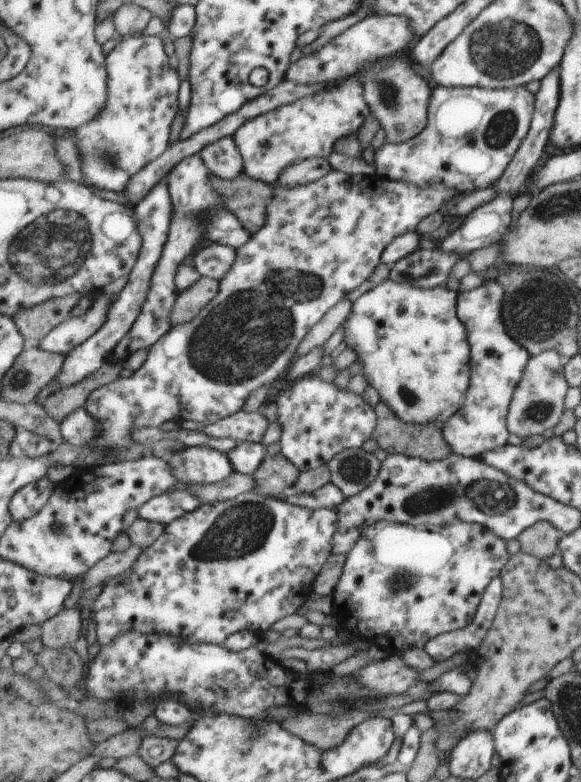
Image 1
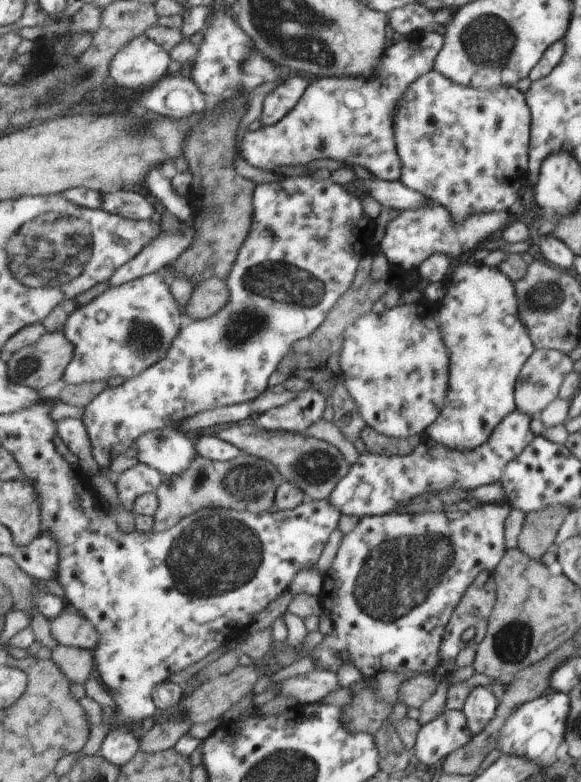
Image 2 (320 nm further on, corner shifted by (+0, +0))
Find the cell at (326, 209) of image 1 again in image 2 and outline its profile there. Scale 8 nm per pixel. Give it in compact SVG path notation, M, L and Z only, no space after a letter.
M296 176L287 177L283 180L273 183L261 184L256 188L254 194L254 220L252 232L249 234L245 244L241 248L237 263L232 267L229 277L226 278L229 288L229 302L217 312L215 316L200 320L186 321L185 325L181 328L179 336L173 340L165 360L153 364L140 376L135 376L133 379L126 380L121 386L115 388L108 388L93 400L92 404L84 409L83 421L87 434L89 434L92 441L92 450L95 461L101 467L107 469L111 466L111 462L119 456L125 454L129 448L134 447L134 444L147 432L155 432L157 430L169 428L170 425L175 426L180 424L187 418L206 411L216 410L219 408L229 407L241 402L253 402L255 398L265 393L267 390L267 382L271 380L271 376L278 371L282 363L288 359L289 352L292 352L293 344L312 336L313 332L325 323L328 319L329 312L332 311L333 306L350 290L352 289L353 282L359 272L361 260L368 254L372 254L376 245L376 221L365 212L361 198L357 194L351 192L349 185L341 185L332 182L330 178L327 180L313 180L313 176Z

